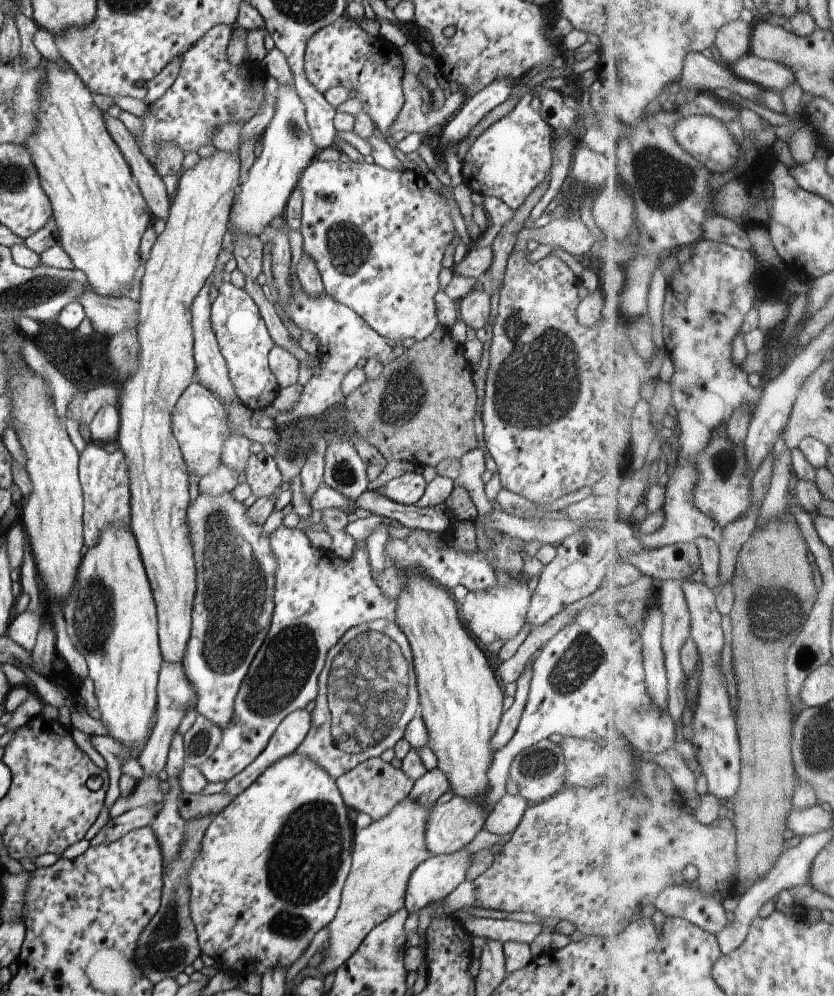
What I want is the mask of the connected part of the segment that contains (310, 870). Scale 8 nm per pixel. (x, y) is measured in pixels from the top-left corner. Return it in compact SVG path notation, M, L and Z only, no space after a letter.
M292 752L274 764L270 764L256 780L240 796L216 815L210 828L204 834L200 854L196 856L192 868L188 870L190 882L190 908L200 947L201 954L214 958L218 966L230 971L237 979L248 975L251 970L256 970L258 979L262 979L270 970L288 970L304 954L314 936L328 926L340 906L342 889L352 868L352 849L355 830L348 818L347 804L338 790L336 779L330 776L326 768L322 768L316 760L302 756L300 752Z

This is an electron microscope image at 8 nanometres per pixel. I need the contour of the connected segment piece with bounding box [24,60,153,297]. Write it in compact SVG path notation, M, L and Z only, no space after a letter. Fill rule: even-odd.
M64 60L44 61L41 67L44 69L44 84L36 112L38 128L24 146L32 154L40 186L52 205L58 243L72 259L75 268L86 275L92 290L104 297L124 296L136 284L134 276L142 265L142 234L153 223L153 216L120 147L108 132L103 112L94 104L90 87Z

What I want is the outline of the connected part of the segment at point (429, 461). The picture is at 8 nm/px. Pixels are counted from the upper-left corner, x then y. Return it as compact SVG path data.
M438 323L430 336L416 341L400 356L385 363L378 378L368 378L356 389L356 394L352 394L356 398L355 410L347 412L346 426L352 428L356 436L370 442L388 462L402 460L412 462L416 467L436 467L446 458L459 459L465 452L476 449L478 444L474 432L478 392L472 379L472 367L464 357L464 344L453 340L450 330Z

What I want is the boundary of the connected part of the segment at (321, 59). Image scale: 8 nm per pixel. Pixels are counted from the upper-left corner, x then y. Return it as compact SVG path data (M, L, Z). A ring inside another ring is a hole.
M348 16L340 17L308 40L304 70L314 88L322 94L339 86L352 90L353 96L360 99L362 111L372 118L377 133L390 139L388 128L404 106L402 89L396 90L396 78L402 80L405 74L404 58L397 46L380 35L367 34Z

